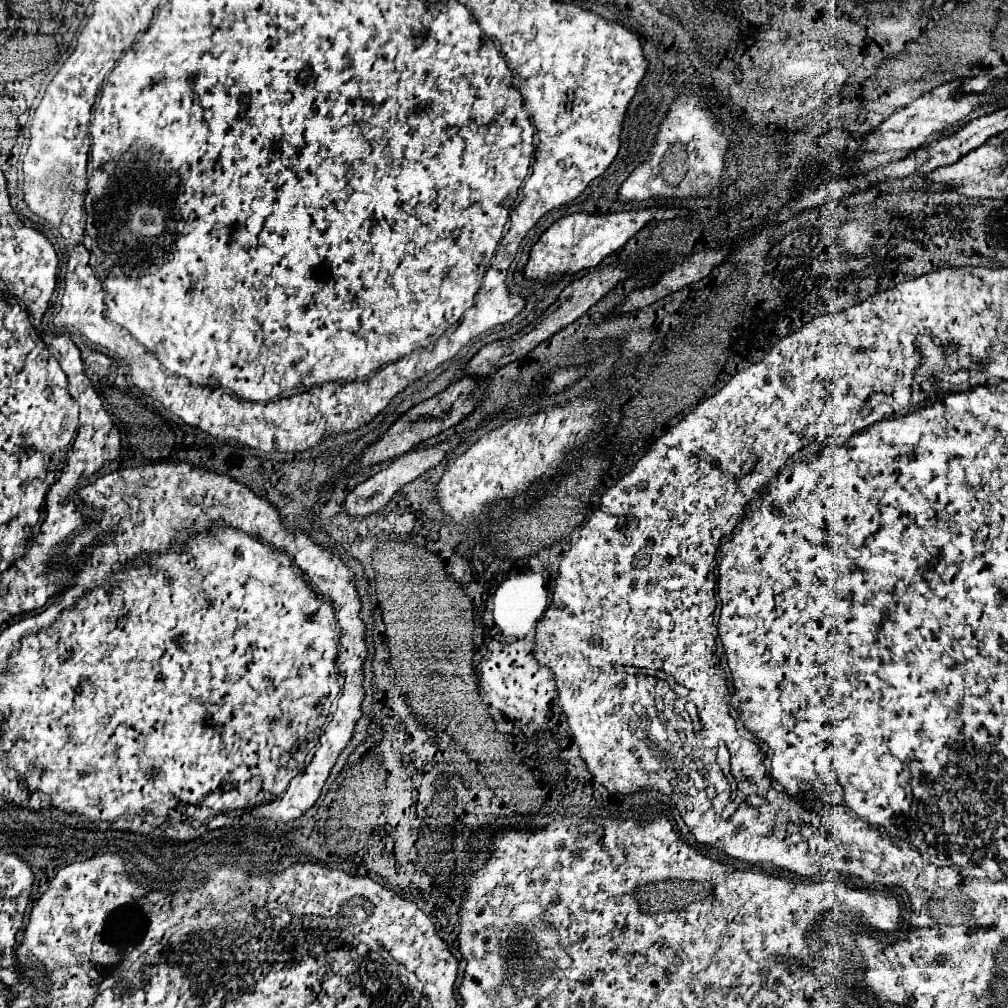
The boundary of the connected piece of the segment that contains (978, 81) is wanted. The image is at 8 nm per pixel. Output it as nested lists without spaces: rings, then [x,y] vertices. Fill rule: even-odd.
[[[977,75],[977,77],[965,79],[961,91],[977,91],[977,93],[981,93],[981,91],[987,89],[989,83],[991,83],[991,77],[989,75]]]

